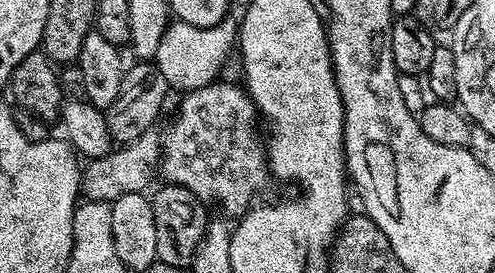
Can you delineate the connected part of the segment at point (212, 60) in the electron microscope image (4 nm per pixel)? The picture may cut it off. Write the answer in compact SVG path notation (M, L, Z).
M232 16L225 17L214 27L206 28L173 21L166 27L158 44L154 63L173 89L182 88L181 91L187 92L211 84L217 79L216 72L228 54L235 49L239 27L239 21Z

